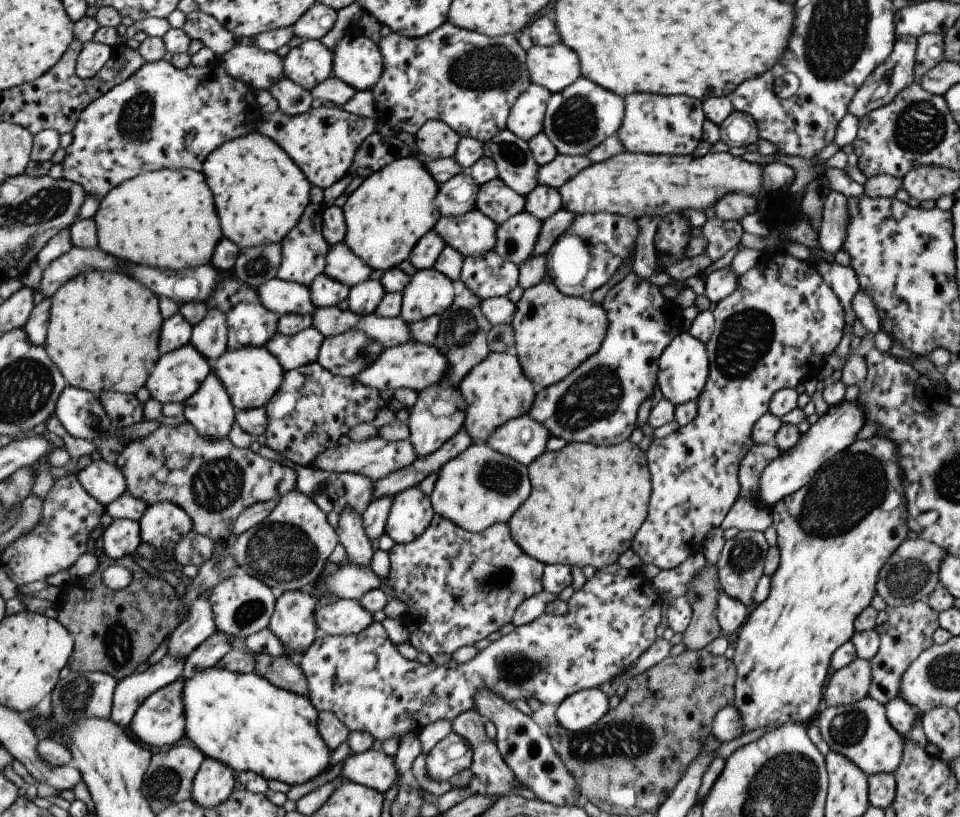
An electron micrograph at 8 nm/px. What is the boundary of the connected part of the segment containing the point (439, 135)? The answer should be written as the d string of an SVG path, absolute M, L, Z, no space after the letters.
M437 120L425 122L415 134L413 142L421 158L448 158L455 152L459 136Z

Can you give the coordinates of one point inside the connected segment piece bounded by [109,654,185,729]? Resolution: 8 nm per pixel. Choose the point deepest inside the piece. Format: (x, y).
(129, 692)

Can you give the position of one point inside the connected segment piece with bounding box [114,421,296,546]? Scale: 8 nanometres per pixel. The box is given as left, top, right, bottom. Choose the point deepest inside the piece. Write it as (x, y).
(212, 481)

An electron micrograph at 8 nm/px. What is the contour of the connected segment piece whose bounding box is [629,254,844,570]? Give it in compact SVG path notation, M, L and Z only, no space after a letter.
M773 254L767 266L759 266L759 268L751 268L744 274L737 276L737 286L731 294L727 294L725 298L719 300L713 308L712 316L714 319L714 326L709 336L709 340L704 344L704 348L708 359L708 376L703 391L697 396L694 401L696 404L696 416L685 427L679 427L675 432L665 436L665 438L654 438L651 440L647 450L644 452L646 457L647 469L650 475L650 498L648 501L647 516L633 540L631 540L631 550L638 555L642 564L653 564L659 570L671 569L679 566L685 561L685 558L697 553L702 552L702 541L705 536L717 528L721 524L721 520L725 518L727 510L731 508L731 504L735 502L737 494L739 494L739 486L737 480L737 470L739 464L747 451L754 444L751 440L751 428L753 422L768 413L767 406L773 392L782 390L783 388L794 388L797 384L802 383L804 380L816 378L817 374L821 372L821 366L825 364L825 356L832 354L835 347L839 344L842 336L842 329L844 328L844 314L843 310L833 294L833 290L821 279L817 273L816 266L810 260L799 261L791 258L789 254Z

